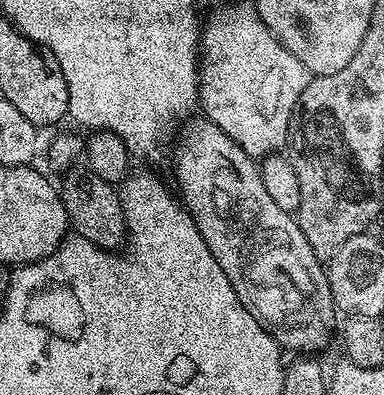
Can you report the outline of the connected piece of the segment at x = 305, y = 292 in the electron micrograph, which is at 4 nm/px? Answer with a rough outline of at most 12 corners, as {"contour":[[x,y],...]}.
{"contour":[[219,123],[176,140],[180,202],[286,352],[333,335],[329,276]]}

